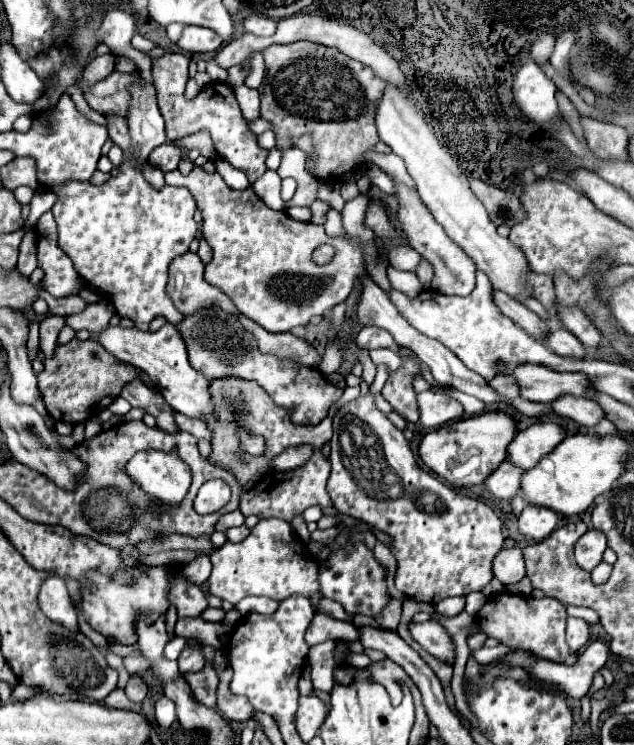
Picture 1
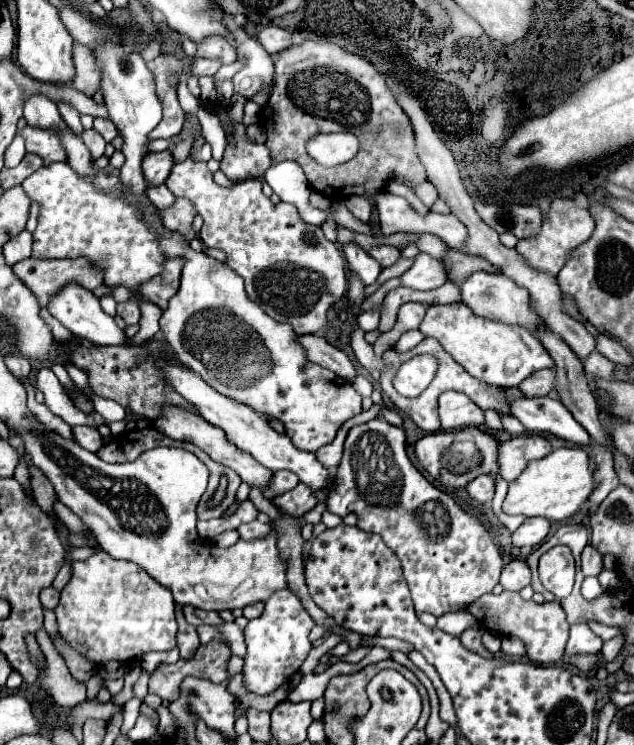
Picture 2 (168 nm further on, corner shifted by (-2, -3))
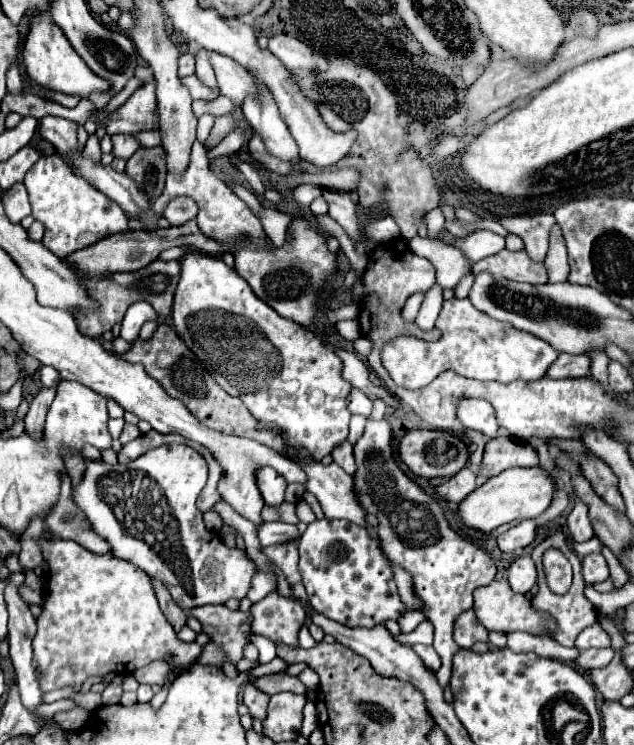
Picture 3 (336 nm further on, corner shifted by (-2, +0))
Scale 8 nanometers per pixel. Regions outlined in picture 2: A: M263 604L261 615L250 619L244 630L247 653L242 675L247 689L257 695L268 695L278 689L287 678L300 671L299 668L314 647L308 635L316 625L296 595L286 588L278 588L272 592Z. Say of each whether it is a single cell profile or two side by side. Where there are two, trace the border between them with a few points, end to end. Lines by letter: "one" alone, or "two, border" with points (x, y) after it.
A: one

